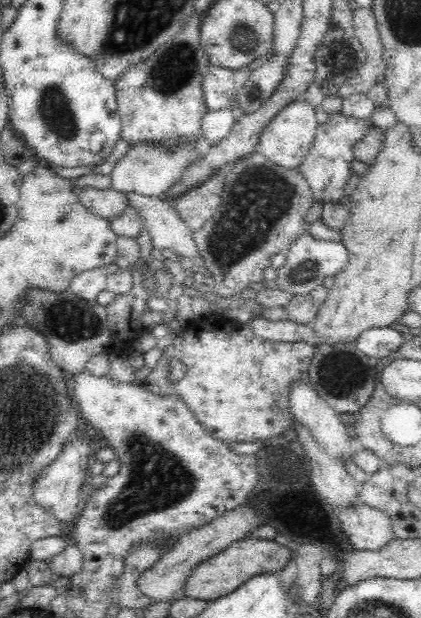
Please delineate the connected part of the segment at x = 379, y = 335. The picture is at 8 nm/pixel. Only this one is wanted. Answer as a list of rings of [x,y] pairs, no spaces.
[[[374,327],[363,332],[354,346],[362,355],[380,361],[393,353],[392,351],[396,351],[403,342],[401,333],[395,327]]]

